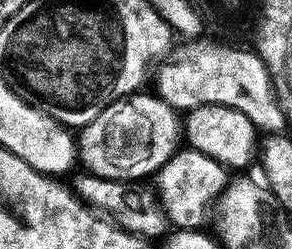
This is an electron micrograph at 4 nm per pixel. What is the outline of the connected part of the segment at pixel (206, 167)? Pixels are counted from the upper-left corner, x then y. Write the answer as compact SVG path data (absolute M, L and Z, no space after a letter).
M193 149L175 151L173 157L156 173L158 199L162 202L160 207L166 219L178 229L201 228L213 197L225 186L227 178L228 173L223 164L208 158L204 153Z

